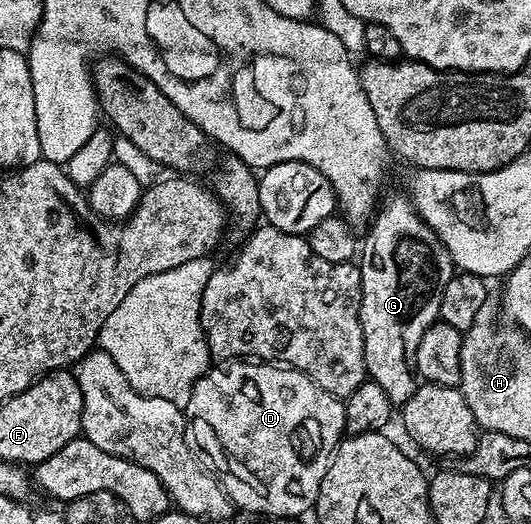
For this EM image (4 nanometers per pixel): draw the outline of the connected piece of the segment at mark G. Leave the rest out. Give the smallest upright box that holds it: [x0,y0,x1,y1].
[359,195,455,405]

